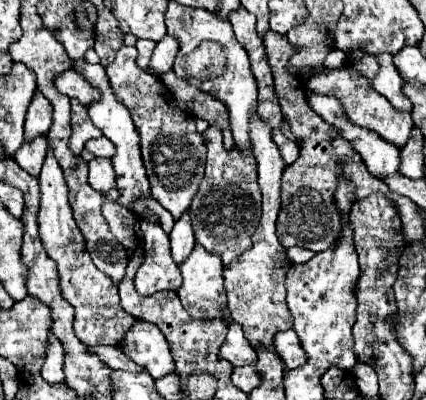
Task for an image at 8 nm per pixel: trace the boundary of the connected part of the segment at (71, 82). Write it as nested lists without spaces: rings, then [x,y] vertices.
[[[65,70],[59,74],[55,78],[55,88],[69,98],[77,98],[83,106],[89,106],[97,98],[97,92],[91,88],[91,84],[83,80],[83,76],[75,70]]]

